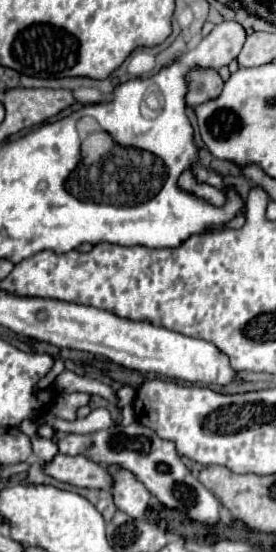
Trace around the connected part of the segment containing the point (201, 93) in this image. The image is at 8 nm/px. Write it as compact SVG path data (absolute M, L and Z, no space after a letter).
M194 70L188 74L188 96L186 102L190 108L200 106L202 102L218 98L222 92L222 78L218 76L216 70Z

